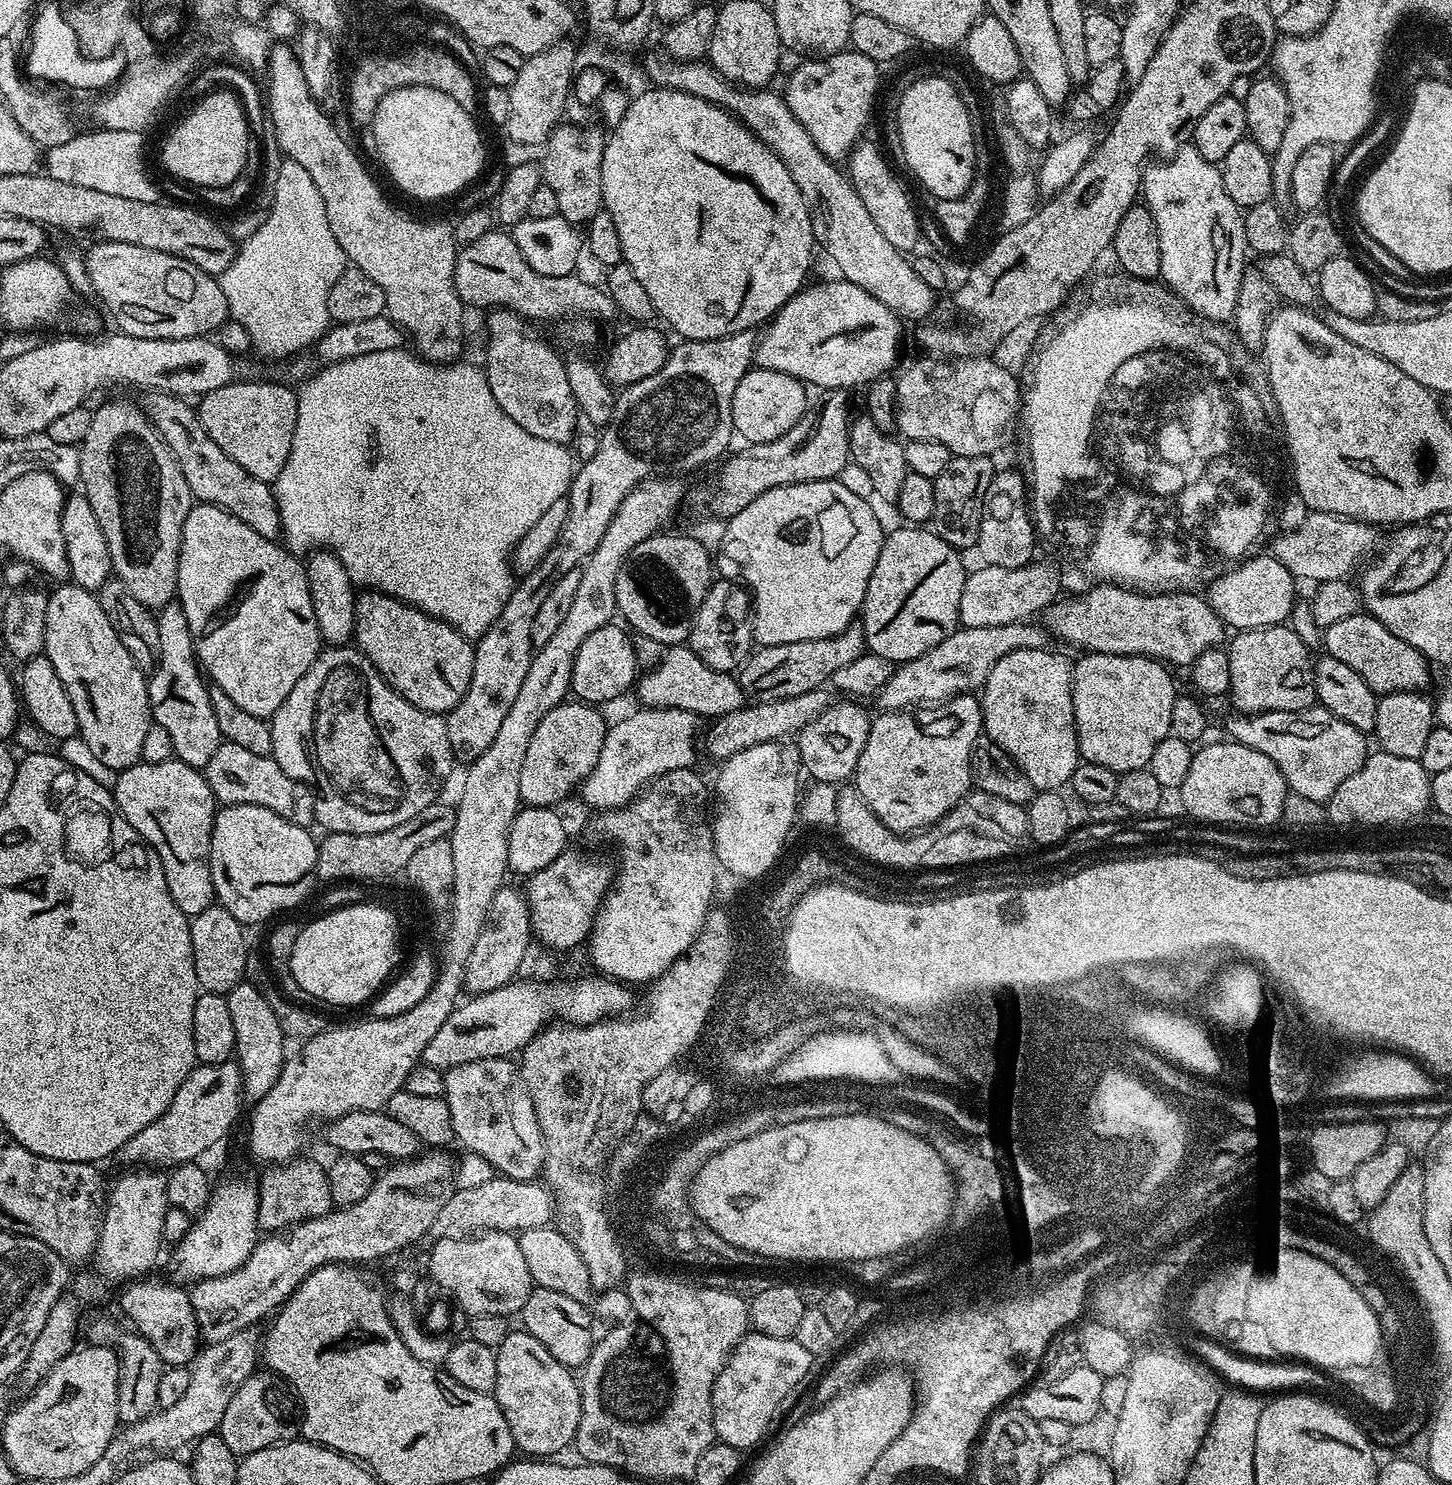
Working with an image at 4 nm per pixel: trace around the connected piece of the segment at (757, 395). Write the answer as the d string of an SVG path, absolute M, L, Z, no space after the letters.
M751 367L738 382L738 390L734 390L732 399L732 427L735 435L748 444L774 442L774 438L782 438L786 430L790 430L804 417L810 407L809 389L804 381L794 378L778 370Z

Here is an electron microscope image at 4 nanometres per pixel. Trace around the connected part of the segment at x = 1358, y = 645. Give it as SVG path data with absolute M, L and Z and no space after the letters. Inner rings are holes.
M1357 614L1342 618L1342 622L1334 622L1334 626L1323 629L1322 636L1323 651L1338 658L1338 662L1349 664L1377 694L1420 692L1428 684L1428 657L1414 646L1402 642L1402 638L1390 634L1390 630L1386 630L1386 626L1372 616Z

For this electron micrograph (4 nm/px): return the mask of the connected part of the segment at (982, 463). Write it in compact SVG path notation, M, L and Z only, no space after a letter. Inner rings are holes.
M953 456L950 462L946 462L946 470L942 470L942 474L938 474L932 481L934 486L934 514L930 524L951 548L957 550L975 549L980 533L986 490L990 490L990 482L998 471L997 465L992 465L992 462L987 456Z

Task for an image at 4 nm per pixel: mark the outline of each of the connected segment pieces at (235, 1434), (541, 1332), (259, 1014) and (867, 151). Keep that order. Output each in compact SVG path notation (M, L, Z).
M257 1370L238 1386L238 1394L234 1394L226 1405L218 1434L237 1458L249 1456L263 1448L272 1448L297 1435L297 1421L288 1417L288 1396L276 1383L277 1377L271 1371Z
M533 1287L524 1303L522 1319L523 1331L538 1338L538 1342L542 1342L542 1346L562 1362L562 1366L570 1370L583 1369L594 1347L594 1316L585 1305L574 1302L574 1298L566 1298L566 1294L558 1294L558 1290Z
M242 982L234 986L234 990L230 990L226 995L230 1006L230 1018L234 1021L234 1060L242 1077L242 1096L245 1101L255 1102L270 1094L274 1082L278 1082L278 1074L284 1068L286 1059L286 1037L274 1010L270 1010L270 1002L266 1002L255 983L248 983Z
M864 142L852 150L848 158L849 179L858 190L859 198L869 211L870 218L874 219L874 224L885 235L886 240L900 252L911 253L916 250L914 248L920 240L920 224L916 210L901 182L903 179L886 162L883 151L875 143L872 144Z

